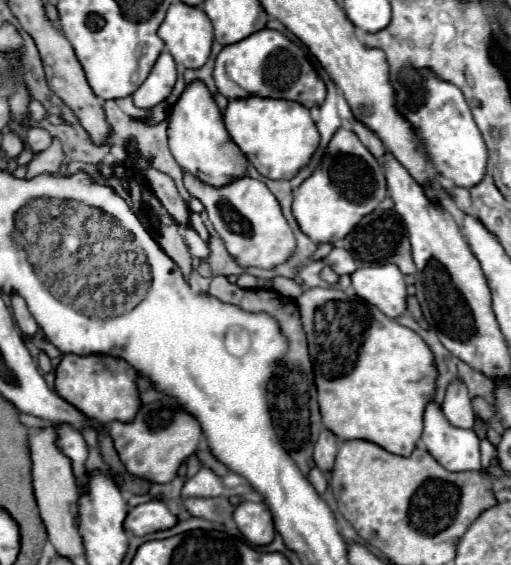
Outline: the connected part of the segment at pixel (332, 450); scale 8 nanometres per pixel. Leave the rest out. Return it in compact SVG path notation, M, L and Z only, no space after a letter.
M322 430L320 438L314 446L314 462L322 472L330 472L334 458L336 458L336 450L338 450L338 438L330 432L330 430Z

